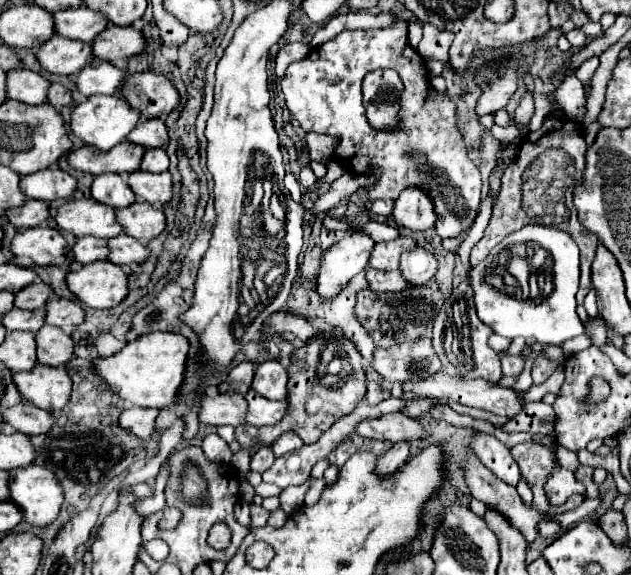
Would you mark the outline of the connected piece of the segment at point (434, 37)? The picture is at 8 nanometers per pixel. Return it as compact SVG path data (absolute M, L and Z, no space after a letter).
M429 23L423 24L423 37L417 47L417 52L426 59L438 59L442 63L449 60L449 49L454 35L449 31L438 31L436 27L430 27Z

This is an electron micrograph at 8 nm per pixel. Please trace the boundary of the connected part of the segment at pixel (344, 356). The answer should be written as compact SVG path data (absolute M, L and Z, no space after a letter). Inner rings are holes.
M340 331L332 333L322 333L318 339L310 341L306 347L298 349L292 357L292 363L288 367L288 403L290 411L286 413L286 419L274 427L252 427L252 425L242 425L236 429L236 439L238 443L250 451L250 455L258 449L252 445L252 439L260 439L262 445L272 445L278 435L284 431L294 431L302 437L304 443L314 443L322 429L316 429L316 417L322 419L338 419L342 415L352 413L360 401L366 397L366 373L362 369L362 357L356 351L356 347L344 339ZM318 397L320 397L320 407L318 407Z

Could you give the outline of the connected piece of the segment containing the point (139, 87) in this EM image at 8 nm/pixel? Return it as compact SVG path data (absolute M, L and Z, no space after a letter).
M152 71L132 73L126 91L120 91L120 95L142 111L142 119L164 119L180 103L176 87L164 75L154 75Z

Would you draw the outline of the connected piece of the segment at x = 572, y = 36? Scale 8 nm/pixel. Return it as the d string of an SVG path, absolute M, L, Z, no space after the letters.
M580 29L568 31L568 33L566 33L566 39L572 43L572 47L578 47L578 49L582 49L582 47L588 43L588 37L586 37Z

